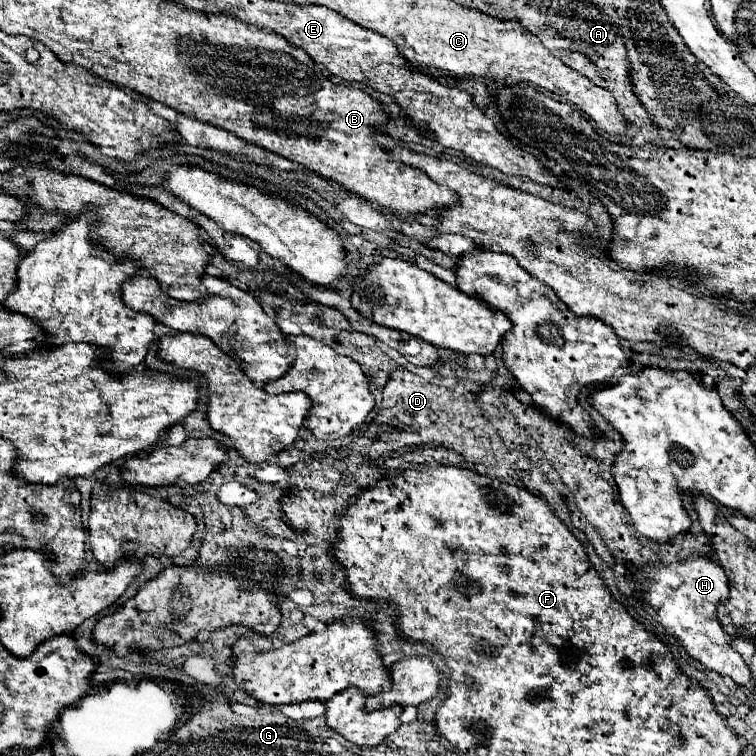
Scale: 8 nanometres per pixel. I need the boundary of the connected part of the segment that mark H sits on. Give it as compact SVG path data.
M693 557L687 563L653 563L635 569L633 577L643 589L645 611L681 641L687 655L743 687L743 675L751 675L751 671L743 657L731 647L731 637L723 631L717 619L717 607L729 595L729 579L723 567L707 557Z

